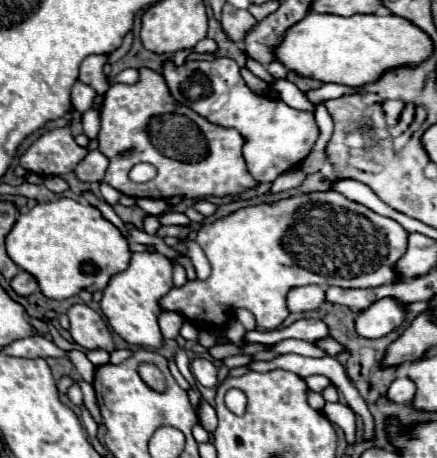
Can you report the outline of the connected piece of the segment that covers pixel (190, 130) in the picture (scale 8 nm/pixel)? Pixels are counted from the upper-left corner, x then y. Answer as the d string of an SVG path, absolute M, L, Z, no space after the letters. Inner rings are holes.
M140 69L140 81L134 85L110 85L100 109L98 139L98 149L110 159L104 181L130 197L228 197L258 185L242 155L246 139L238 131L214 127L200 115L194 115L188 107L174 103L162 75L150 69ZM136 163L152 163L158 171L156 177L148 183L132 183L128 179L128 171Z

